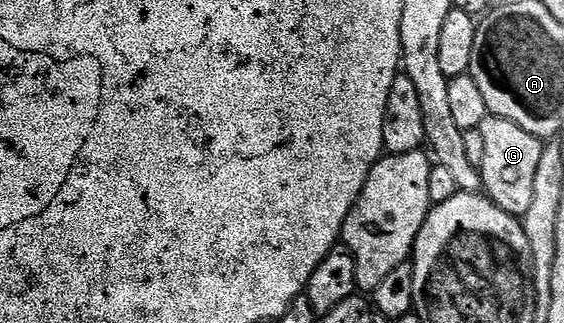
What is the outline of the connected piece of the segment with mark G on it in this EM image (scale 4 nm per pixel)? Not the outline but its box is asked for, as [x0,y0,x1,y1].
[478,116,545,219]

